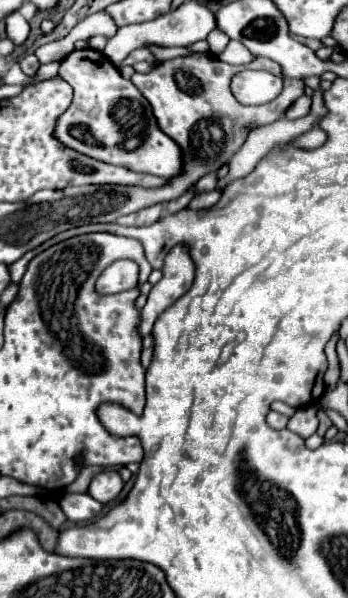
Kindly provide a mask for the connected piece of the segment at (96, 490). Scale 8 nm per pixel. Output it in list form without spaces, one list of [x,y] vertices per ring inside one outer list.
[[[98,472],[92,476],[90,480],[90,486],[88,486],[88,494],[96,500],[100,500],[102,504],[114,500],[120,490],[122,490],[124,482],[122,478],[118,476],[118,472]]]

